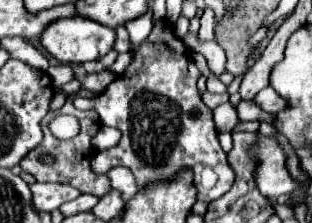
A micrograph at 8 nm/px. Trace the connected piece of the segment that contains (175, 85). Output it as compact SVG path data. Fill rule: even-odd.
M157 26L147 42L143 42L139 50L133 50L131 66L97 98L74 98L77 109L99 110L101 122L115 122L123 132L115 148L93 156L93 172L107 174L115 166L125 166L133 172L137 188L143 190L153 182L169 182L179 172L191 170L197 200L205 204L231 190L235 174L231 172L227 154L219 146L213 114L197 92L201 72L189 54L171 26Z

